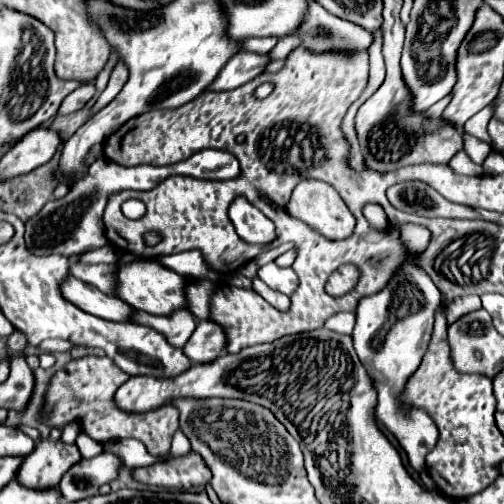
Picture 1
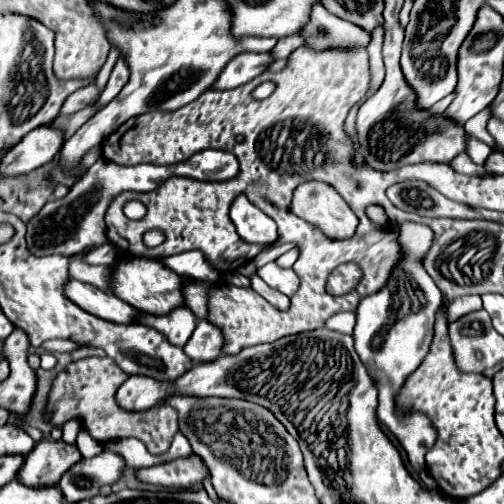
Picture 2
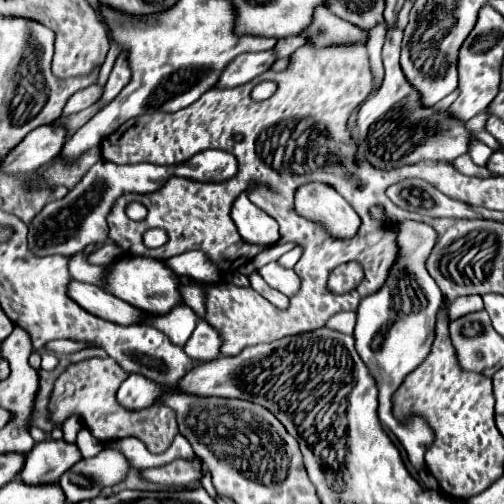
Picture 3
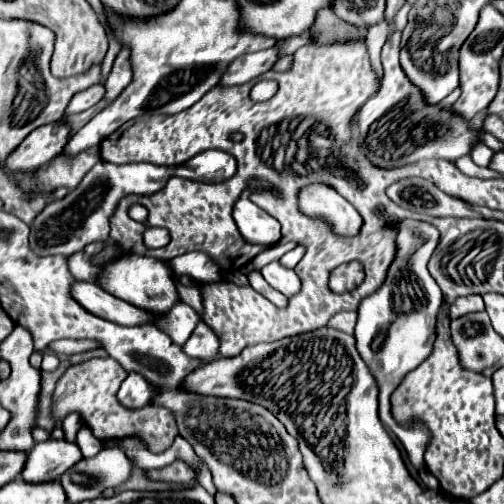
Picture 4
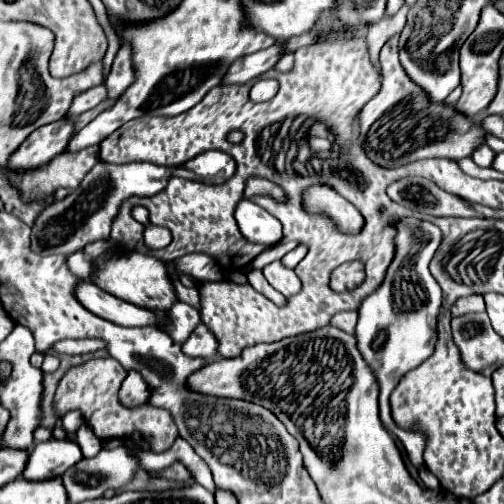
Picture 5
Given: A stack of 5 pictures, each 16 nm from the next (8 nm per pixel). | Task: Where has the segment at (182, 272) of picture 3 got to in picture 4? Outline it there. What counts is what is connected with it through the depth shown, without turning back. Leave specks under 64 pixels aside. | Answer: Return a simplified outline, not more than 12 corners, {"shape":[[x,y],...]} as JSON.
{"shape":[[186,252],[166,262],[196,282],[220,282],[220,268],[204,252]]}

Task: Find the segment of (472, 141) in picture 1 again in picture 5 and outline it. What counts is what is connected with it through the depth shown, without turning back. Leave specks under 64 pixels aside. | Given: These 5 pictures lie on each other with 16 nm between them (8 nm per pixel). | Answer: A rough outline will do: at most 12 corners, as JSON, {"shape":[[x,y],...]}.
{"shape":[[480,144],[472,152],[472,160],[478,166],[490,166],[494,150]]}

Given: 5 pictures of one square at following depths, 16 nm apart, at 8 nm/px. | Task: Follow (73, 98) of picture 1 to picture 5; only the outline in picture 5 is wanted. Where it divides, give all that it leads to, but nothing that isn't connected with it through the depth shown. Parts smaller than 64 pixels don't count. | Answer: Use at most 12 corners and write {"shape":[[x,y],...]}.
{"shape":[[106,86],[80,92],[68,108],[68,116],[82,114],[106,98]]}

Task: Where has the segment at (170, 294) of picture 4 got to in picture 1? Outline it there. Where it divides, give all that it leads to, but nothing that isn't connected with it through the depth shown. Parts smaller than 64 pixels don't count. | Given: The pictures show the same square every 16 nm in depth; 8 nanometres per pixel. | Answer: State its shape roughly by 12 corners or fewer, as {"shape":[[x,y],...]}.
{"shape":[[156,260],[120,264],[118,296],[170,316],[188,308],[186,278]]}

